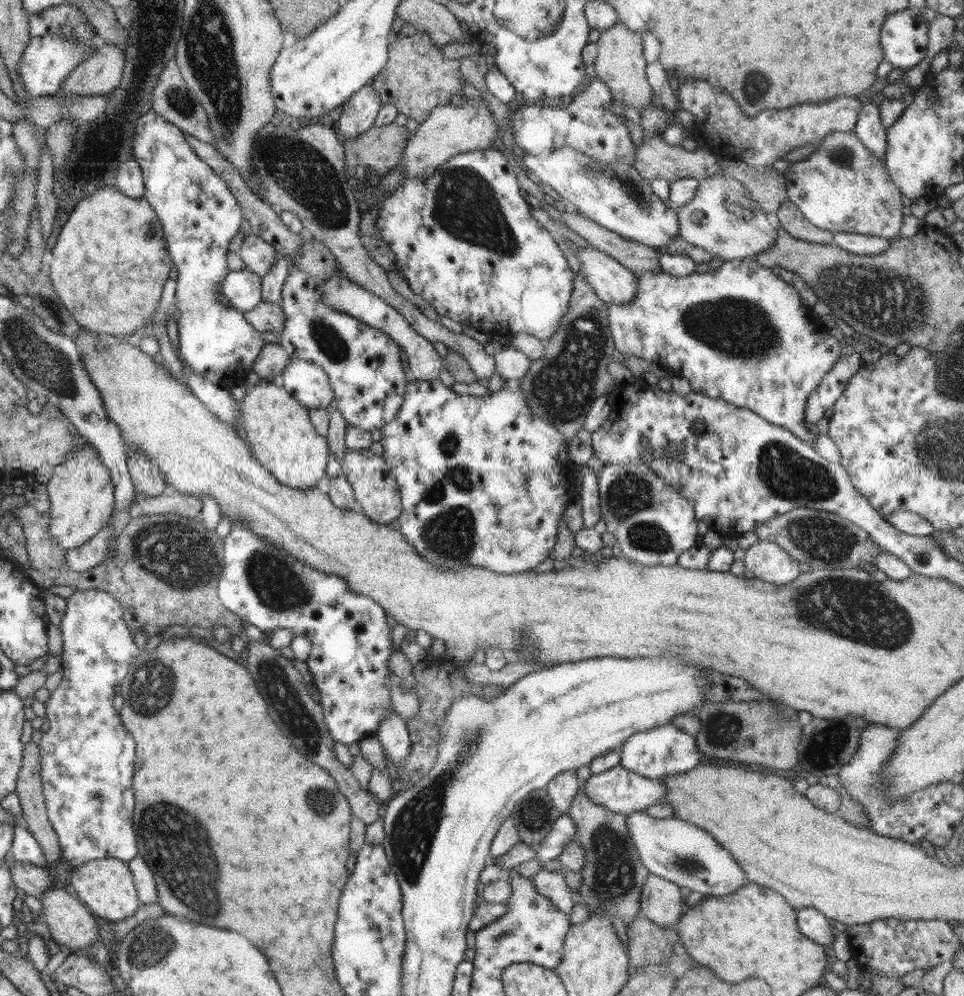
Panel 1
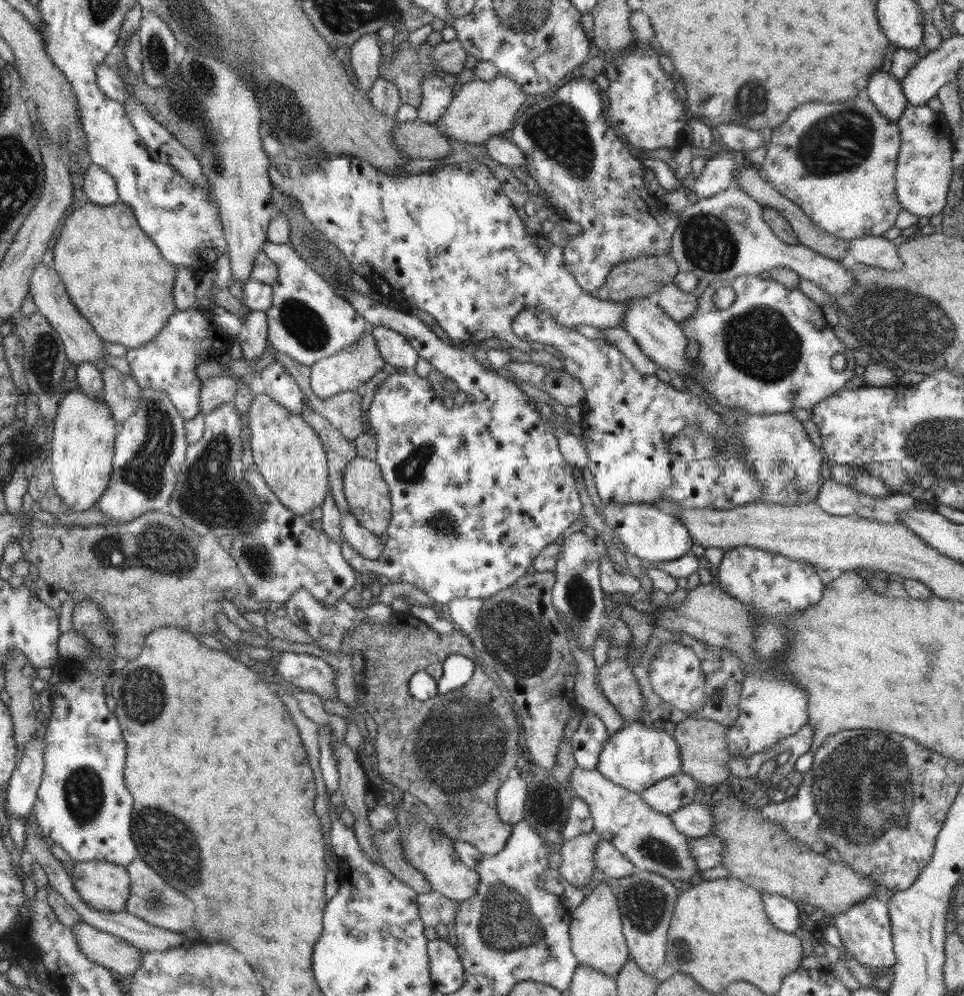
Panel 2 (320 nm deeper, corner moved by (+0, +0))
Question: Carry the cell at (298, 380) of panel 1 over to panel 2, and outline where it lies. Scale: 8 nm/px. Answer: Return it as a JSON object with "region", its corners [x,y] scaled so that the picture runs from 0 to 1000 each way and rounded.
{"region":[[[382,330],[378,339],[373,339],[367,347],[333,359],[322,368],[323,391],[327,396],[328,403],[344,400],[344,398],[354,394],[369,393],[370,390],[380,386],[388,376],[393,373],[398,364],[399,361],[393,354],[388,339],[386,339],[385,330]]]}

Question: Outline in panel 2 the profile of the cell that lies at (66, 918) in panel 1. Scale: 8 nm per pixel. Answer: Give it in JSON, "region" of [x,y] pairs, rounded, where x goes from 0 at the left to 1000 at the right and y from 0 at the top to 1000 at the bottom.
{"region":[[[85,924],[76,928],[74,935],[83,954],[95,966],[111,972],[123,983],[136,982],[146,969],[146,954],[127,943]]]}

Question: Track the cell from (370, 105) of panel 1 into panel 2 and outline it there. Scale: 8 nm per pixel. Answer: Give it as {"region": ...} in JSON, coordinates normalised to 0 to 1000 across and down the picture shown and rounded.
{"region":[[[380,33],[370,38],[360,51],[363,53],[363,61],[371,78],[372,88],[382,92],[393,77],[394,62],[397,58],[392,45],[392,36]]]}

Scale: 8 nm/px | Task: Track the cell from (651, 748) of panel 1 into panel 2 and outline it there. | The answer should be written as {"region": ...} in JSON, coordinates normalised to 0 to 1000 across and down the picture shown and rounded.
{"region":[[[661,724],[650,725],[650,728],[645,731],[645,733],[642,733],[640,736],[638,735],[635,739],[630,741],[621,763],[622,765],[620,765],[619,771],[620,776],[623,776],[627,781],[633,783],[637,788],[663,797],[667,793],[670,793],[670,791],[683,786],[685,783],[703,777],[703,775],[707,773],[705,750],[703,750],[703,746],[701,746],[696,735],[680,731],[679,729],[672,731]]]}

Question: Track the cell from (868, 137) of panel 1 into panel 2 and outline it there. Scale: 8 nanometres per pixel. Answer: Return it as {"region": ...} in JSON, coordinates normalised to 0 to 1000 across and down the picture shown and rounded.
{"region":[[[915,68],[905,74],[900,82],[900,96],[905,104],[925,122],[930,122],[943,103],[935,82],[932,82],[923,72],[915,71]]]}

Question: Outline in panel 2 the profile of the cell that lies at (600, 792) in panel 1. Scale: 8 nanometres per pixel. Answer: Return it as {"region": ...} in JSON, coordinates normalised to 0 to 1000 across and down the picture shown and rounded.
{"region":[[[703,775],[670,791],[664,799],[674,811],[695,819],[723,803],[722,790],[716,779]]]}

